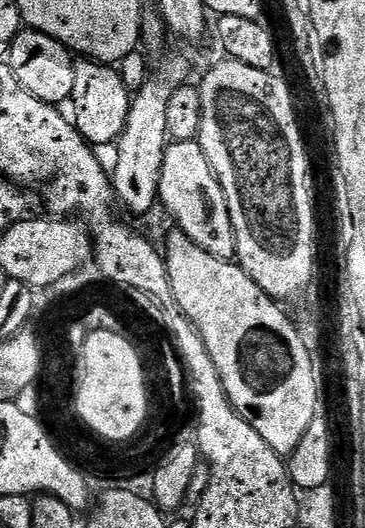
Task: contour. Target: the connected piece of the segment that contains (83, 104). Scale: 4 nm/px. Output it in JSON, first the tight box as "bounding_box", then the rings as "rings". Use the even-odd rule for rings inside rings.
{"bounding_box":[69,58,132,146],"rings":[[[89,58],[75,59],[74,81],[69,103],[74,104],[72,123],[87,144],[91,146],[113,145],[117,141],[128,122],[131,99],[132,94],[124,86],[124,78],[117,67],[100,64]]]}

